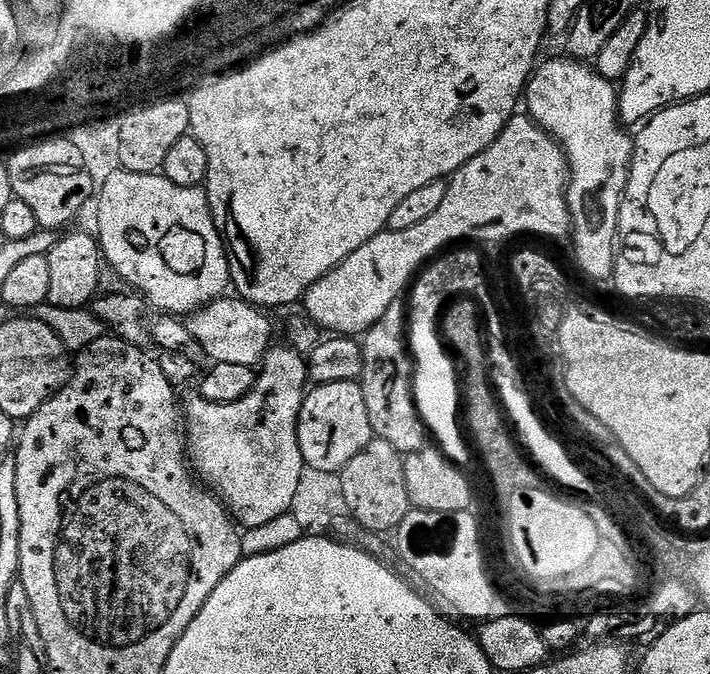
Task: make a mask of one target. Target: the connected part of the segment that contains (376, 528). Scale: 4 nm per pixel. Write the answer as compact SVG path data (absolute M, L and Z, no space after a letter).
M379 438L372 439L339 473L342 494L345 496L348 516L356 519L368 532L391 533L406 518L410 511L406 474L404 473L404 456L390 442Z

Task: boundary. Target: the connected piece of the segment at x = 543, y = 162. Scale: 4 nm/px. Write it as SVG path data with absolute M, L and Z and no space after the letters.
M517 114L508 121L507 126L502 130L502 134L498 134L498 138L489 148L482 150L482 154L470 158L470 162L466 162L466 166L458 169L448 180L446 199L443 200L442 206L438 206L438 210L431 218L426 218L426 222L421 222L419 226L413 226L411 230L398 230L397 232L382 231L374 238L370 238L370 242L366 242L366 246L358 246L358 250L354 250L354 254L350 254L350 258L346 258L338 267L330 270L330 274L318 278L318 282L314 282L314 286L310 286L310 290L306 290L302 301L302 309L304 308L303 315L307 319L313 320L325 333L356 338L367 332L369 328L374 327L378 322L378 318L382 318L382 314L386 314L386 310L390 310L390 306L401 299L400 295L403 292L405 295L406 289L413 283L417 273L445 246L455 245L452 244L455 240L504 240L507 236L520 236L523 232L533 232L536 236L567 237L571 233L571 230L572 215L568 209L568 160L564 157L564 151L562 151L560 143L552 135L546 130L542 130L538 124L533 122L531 116Z

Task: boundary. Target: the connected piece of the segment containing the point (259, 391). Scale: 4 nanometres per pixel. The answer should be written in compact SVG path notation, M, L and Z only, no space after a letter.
M272 346L264 356L254 386L241 400L210 404L195 398L188 408L186 404L186 459L193 473L227 505L233 521L241 529L262 526L291 513L294 494L306 469L296 427L309 384L307 359L293 348Z

